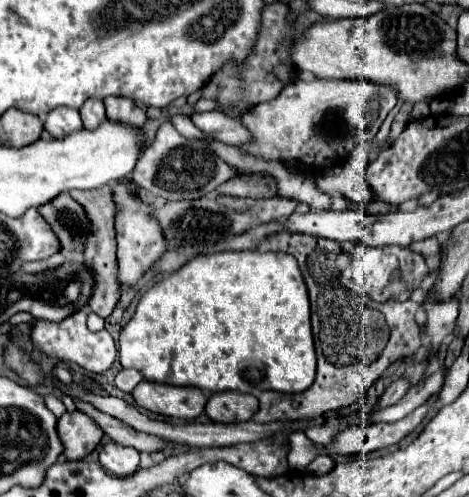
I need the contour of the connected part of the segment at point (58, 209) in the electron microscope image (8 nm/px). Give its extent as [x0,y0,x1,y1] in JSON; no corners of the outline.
[39,193,91,253]

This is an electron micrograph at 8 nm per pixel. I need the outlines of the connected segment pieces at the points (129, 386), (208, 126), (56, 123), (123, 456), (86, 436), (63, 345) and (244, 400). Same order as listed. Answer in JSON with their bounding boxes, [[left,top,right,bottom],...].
[[115,369,143,393],[191,111,249,145],[45,107,83,139],[99,443,139,477],[57,411,103,461],[31,307,117,373],[207,391,259,423]]

